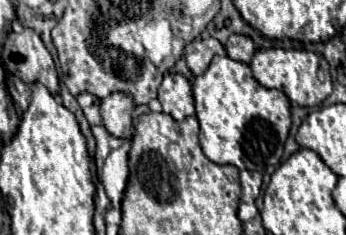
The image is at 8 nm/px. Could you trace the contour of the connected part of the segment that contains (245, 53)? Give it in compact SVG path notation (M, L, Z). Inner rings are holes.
M238 33L230 35L224 47L226 47L228 57L232 57L232 59L236 59L236 61L242 61L242 63L250 63L252 53L256 51L252 39L246 37L246 35L238 35Z

